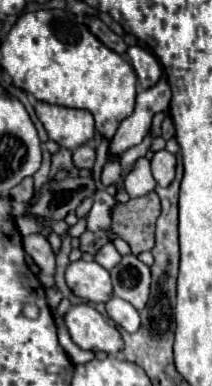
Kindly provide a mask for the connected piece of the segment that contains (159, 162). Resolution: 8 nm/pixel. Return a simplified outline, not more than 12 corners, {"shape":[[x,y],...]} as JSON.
{"shape":[[167,150],[155,152],[151,172],[159,186],[175,178],[175,156]]}

